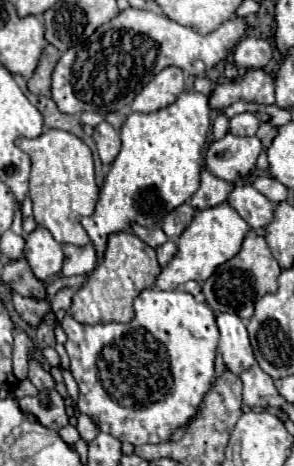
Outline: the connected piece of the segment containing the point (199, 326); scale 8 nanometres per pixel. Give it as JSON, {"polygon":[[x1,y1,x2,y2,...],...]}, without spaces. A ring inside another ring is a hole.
{"polygon":[[147,288,147,290,143,290,135,298,133,308,135,308,135,318,129,324,109,322,109,324,89,326,89,324,79,324,77,320,73,320,71,314,65,314,65,318,61,322,61,326,63,326,65,334,67,334,65,350,67,350,69,358,71,358,71,366,69,366,71,374,77,380,77,386,79,386,77,410,87,414,99,426,101,432,107,432,107,434,119,438,121,442,131,442,133,446,139,446,139,444,159,444,159,442,167,442,169,440,171,430,191,422,191,418,197,414,197,408,199,408,203,396,209,392,209,388,213,384,213,360,215,360,215,354,217,354,217,344,219,344,219,330,217,330,217,324,215,324,215,314,209,308,209,304,197,302,189,292,183,292,183,290,163,292,163,290,157,290,157,288]]}

